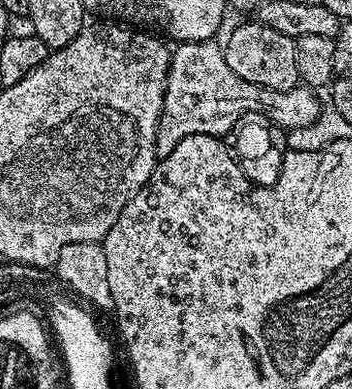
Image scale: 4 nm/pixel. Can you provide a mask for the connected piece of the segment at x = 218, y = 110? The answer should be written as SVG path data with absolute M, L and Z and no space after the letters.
M214 40L184 41L174 46L169 63L169 75L165 83L163 110L159 116L159 130L155 140L155 151L160 158L169 155L169 151L173 151L173 147L177 147L177 143L181 143L181 139L185 139L189 135L223 137L230 134L234 130L237 119L246 113L265 115L269 119L273 119L275 126L283 131L305 127L318 118L321 103L315 98L318 97L316 90L296 87L289 91L273 91L265 87L257 87L253 83L241 79L241 75L237 75L233 71L233 67L229 67L229 63L225 63L223 45Z

